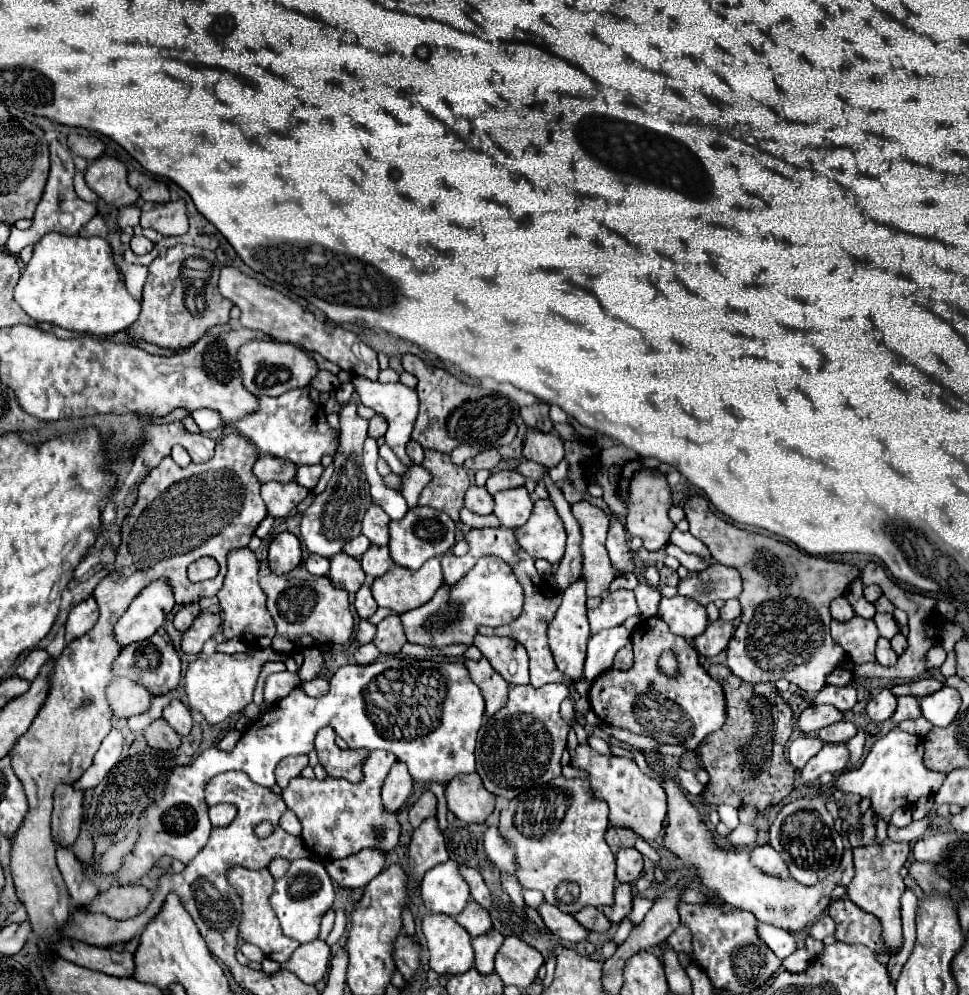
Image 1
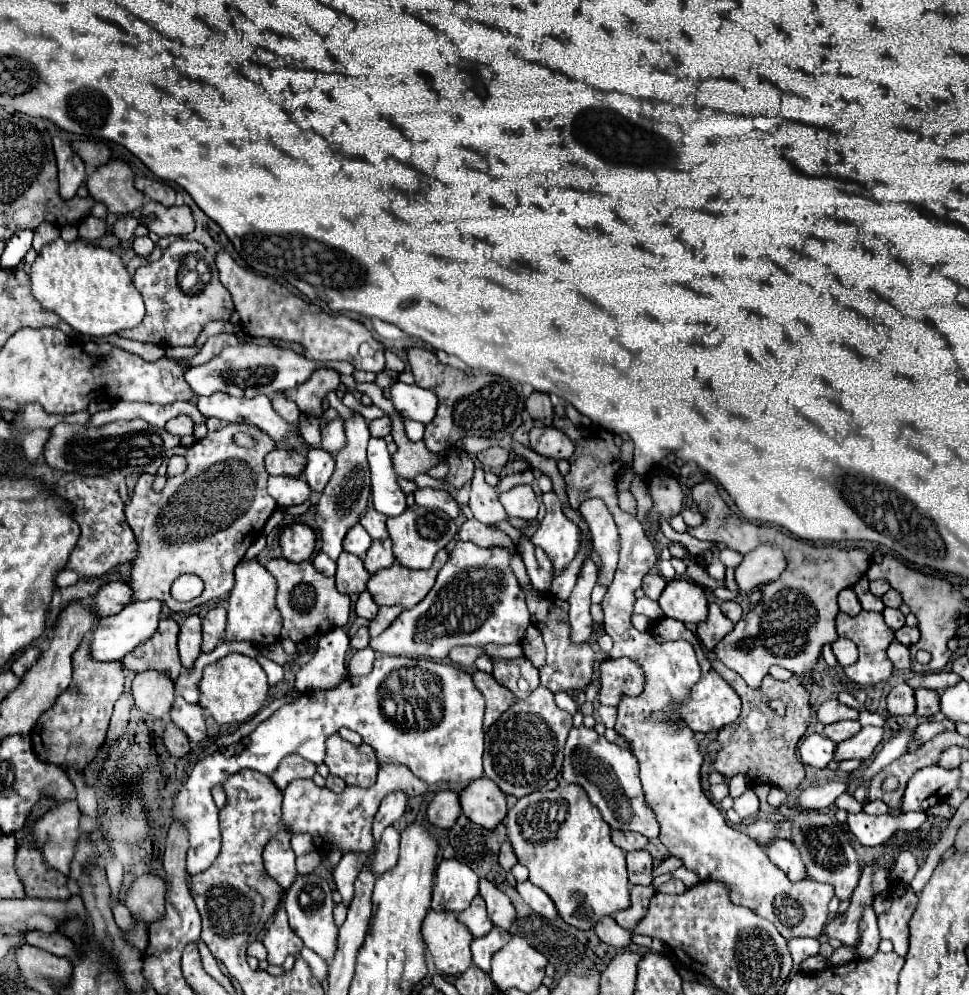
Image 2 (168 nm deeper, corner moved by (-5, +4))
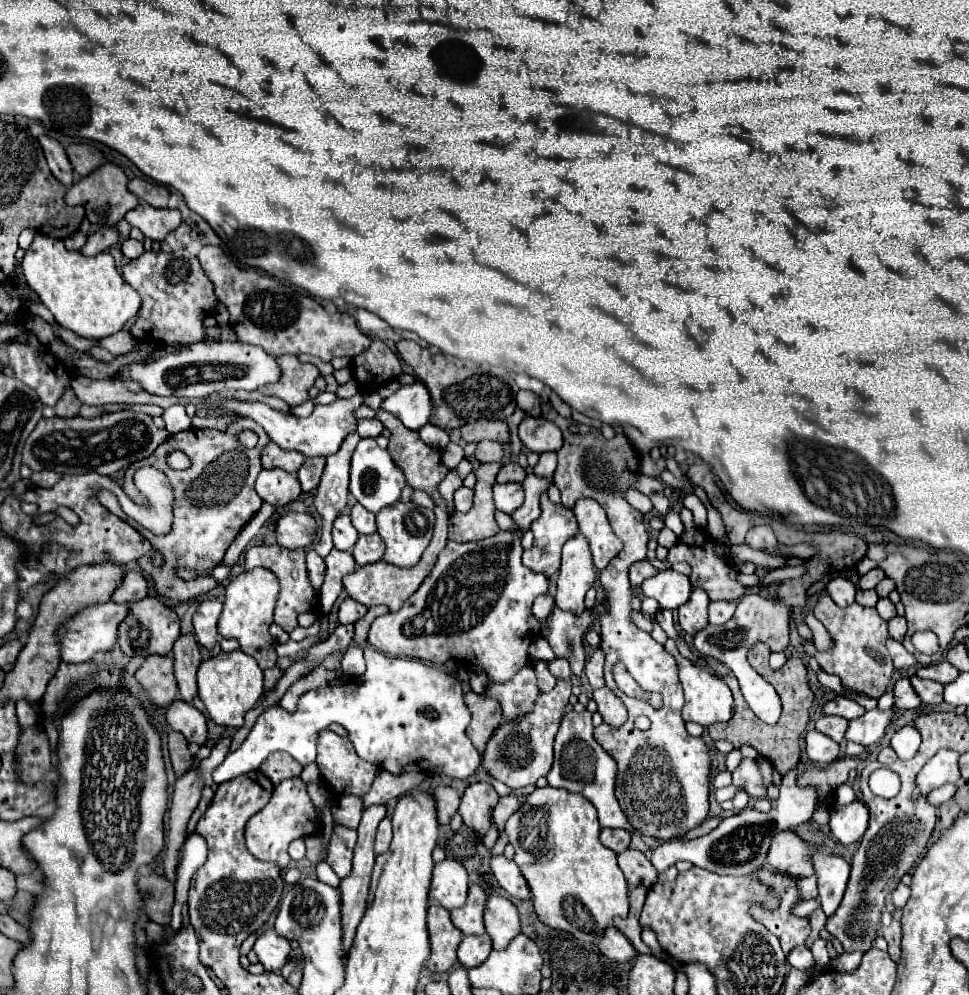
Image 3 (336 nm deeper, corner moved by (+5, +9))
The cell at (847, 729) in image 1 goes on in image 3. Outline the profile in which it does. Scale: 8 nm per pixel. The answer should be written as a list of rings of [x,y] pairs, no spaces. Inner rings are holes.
[[[821,716],[821,718],[815,722],[815,728],[817,728],[819,732],[823,732],[825,736],[833,738],[835,742],[841,742],[841,740],[843,740],[847,726],[849,726],[849,720],[839,718],[839,716]]]

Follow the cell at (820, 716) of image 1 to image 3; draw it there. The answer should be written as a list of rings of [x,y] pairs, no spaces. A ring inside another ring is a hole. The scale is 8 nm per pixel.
[[[835,696],[833,700],[829,700],[823,706],[823,714],[833,714],[833,716],[843,716],[847,720],[855,720],[865,712],[865,708],[861,708],[857,702],[843,698],[843,696]]]

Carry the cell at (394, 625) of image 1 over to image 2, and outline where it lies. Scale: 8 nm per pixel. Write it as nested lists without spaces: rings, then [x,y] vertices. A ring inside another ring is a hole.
[[[379,607],[377,617],[369,623],[369,635],[377,637],[379,633],[383,633],[397,619],[397,615],[401,611],[403,611],[403,607]]]

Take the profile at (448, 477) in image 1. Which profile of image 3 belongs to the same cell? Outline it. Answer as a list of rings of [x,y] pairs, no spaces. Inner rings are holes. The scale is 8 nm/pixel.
[[[415,490],[413,496],[411,496],[411,500],[415,504],[419,504],[419,506],[425,506],[425,508],[431,508],[431,510],[435,508],[435,500],[427,492],[423,492],[423,490]]]

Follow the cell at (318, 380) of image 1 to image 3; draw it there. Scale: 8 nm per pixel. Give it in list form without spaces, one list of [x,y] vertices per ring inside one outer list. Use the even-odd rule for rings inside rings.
[[[279,356],[277,358],[281,366],[281,380],[277,384],[267,384],[259,388],[265,396],[277,396],[285,400],[289,406],[299,406],[309,400],[309,388],[313,382],[321,376],[319,370],[313,364],[303,364],[297,360],[297,356]]]

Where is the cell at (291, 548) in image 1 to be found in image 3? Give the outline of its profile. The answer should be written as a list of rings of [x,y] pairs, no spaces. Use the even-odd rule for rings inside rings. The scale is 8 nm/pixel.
[[[287,512],[279,518],[275,536],[277,536],[279,546],[299,550],[299,548],[309,546],[315,540],[317,524],[305,512]]]

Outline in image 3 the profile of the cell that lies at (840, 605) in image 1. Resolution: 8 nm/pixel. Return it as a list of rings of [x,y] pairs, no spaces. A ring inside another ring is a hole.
[[[843,576],[831,578],[825,586],[825,592],[833,598],[833,602],[837,606],[851,606],[855,602],[855,590],[857,588]]]

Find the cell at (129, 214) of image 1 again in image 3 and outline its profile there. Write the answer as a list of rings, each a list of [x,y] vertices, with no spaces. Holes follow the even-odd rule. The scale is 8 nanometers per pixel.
[[[107,226],[107,228],[101,228],[95,234],[91,234],[87,244],[81,248],[81,252],[85,256],[95,256],[99,252],[109,250],[109,246],[113,246],[117,240],[119,240],[119,230],[115,226]]]

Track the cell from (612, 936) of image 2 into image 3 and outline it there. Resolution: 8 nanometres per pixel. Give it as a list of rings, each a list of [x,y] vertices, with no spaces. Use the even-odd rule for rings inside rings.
[[[609,926],[603,932],[603,938],[599,938],[597,948],[611,960],[617,962],[629,962],[637,952],[631,946],[631,942],[627,942],[627,938],[623,934],[619,934],[619,930],[615,930],[615,926]]]

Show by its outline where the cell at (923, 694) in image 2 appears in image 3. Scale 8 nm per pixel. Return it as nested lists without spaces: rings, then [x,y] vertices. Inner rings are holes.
[[[911,676],[911,686],[917,692],[917,696],[921,698],[923,704],[927,706],[935,706],[943,702],[943,686],[939,682],[933,680],[921,680],[917,676]]]

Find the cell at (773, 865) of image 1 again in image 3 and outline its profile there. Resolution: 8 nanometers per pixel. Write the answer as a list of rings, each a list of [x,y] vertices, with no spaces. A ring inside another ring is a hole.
[[[783,830],[775,834],[767,852],[767,862],[785,876],[809,878],[815,872],[809,852],[809,844],[803,842],[793,830]]]

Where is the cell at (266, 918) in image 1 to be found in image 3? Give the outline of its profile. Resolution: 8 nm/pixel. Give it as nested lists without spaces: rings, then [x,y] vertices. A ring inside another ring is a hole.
[[[267,928],[257,938],[253,950],[259,962],[265,966],[265,970],[281,970],[291,952],[291,944],[287,942],[287,938],[275,934],[275,928]]]

